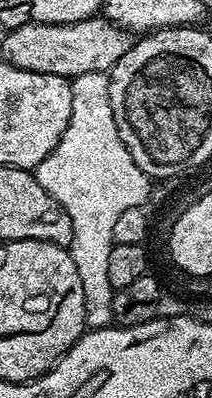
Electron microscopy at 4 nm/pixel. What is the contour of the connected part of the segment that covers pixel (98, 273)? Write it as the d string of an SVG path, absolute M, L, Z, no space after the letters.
M79 73L69 84L71 89L71 121L59 137L59 145L35 169L39 185L63 205L71 217L73 239L69 252L75 261L79 281L83 281L83 305L86 328L108 327L113 323L113 293L115 288L107 277L111 249L115 237L115 221L127 209L148 204L149 176L131 161L119 128L115 125L115 112L111 110L109 76L99 73Z

